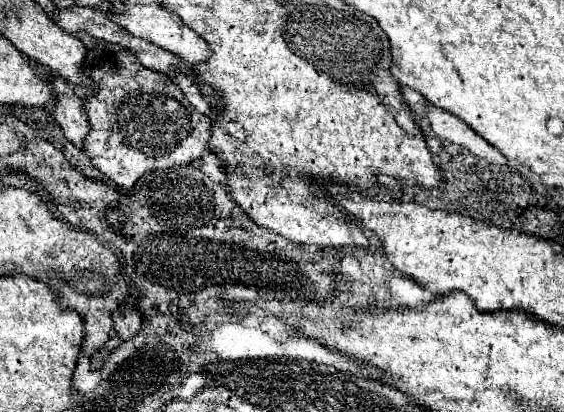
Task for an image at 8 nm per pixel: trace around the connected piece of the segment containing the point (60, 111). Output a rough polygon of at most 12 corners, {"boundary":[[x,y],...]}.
{"boundary":[[47,77],[57,93],[53,119],[81,147],[89,131],[83,99],[61,77]]}

